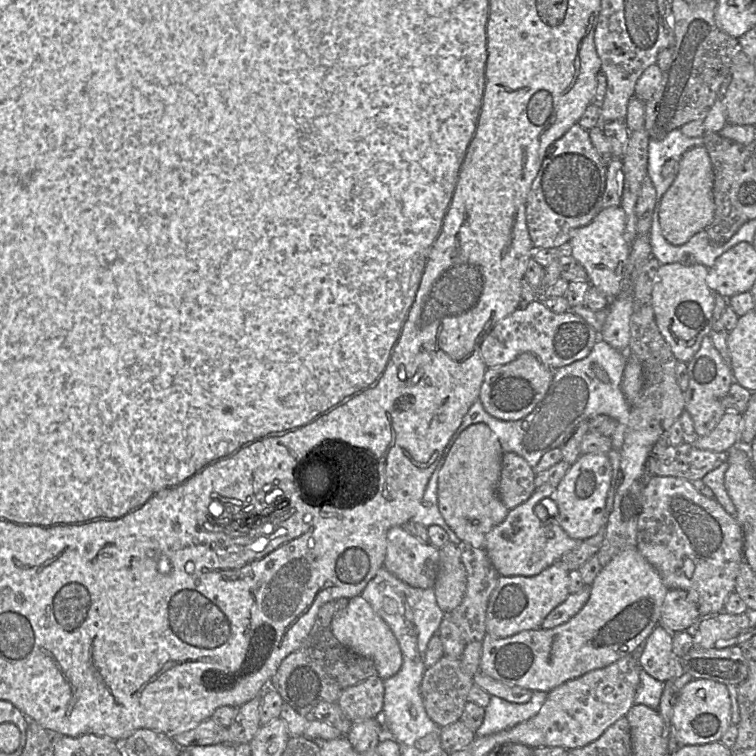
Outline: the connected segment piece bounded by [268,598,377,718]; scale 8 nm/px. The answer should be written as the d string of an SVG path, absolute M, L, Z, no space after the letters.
M340 598L324 604L319 609L307 638L298 649L283 659L277 671L270 679L268 686L275 689L280 694L283 701L302 716L311 718L312 711L320 702L337 702L341 693L346 688L377 675L377 670L371 659L361 656L345 647L332 633L331 622L333 617L344 610L348 602L349 599Z

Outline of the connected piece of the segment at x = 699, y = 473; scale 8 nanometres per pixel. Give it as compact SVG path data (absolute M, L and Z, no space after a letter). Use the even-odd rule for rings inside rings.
M690 443L669 445L660 454L651 452L647 460L647 472L650 476L677 477L695 482L727 460L728 452L701 450Z

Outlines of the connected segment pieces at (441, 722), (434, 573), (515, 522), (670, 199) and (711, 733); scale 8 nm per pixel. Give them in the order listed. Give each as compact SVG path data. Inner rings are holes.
M443 656L433 666L426 668L420 684L420 694L430 719L440 727L460 720L473 684L473 677L463 671L460 658Z
M402 526L392 527L387 534L384 567L411 587L428 589L435 585L439 572L440 551L423 542Z
M543 485L536 488L526 502L510 510L506 519L486 535L484 550L500 576L535 576L556 561L560 561L564 554L575 549L582 542L571 538L557 522L558 509L555 495L556 487L554 486ZM538 504L548 510L548 517L540 518L537 516L535 507Z
M704 146L686 151L679 160L678 172L659 207L659 224L663 237L672 245L686 243L694 234L704 230L714 216L713 169Z
M692 679L678 692L672 712L672 734L680 745L720 741L731 725L731 699L727 686L709 679Z

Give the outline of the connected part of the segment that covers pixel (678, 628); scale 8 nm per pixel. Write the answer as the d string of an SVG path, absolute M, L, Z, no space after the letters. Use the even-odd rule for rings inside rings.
M668 590L663 605L659 625L671 633L685 631L701 619L697 605L687 591Z

